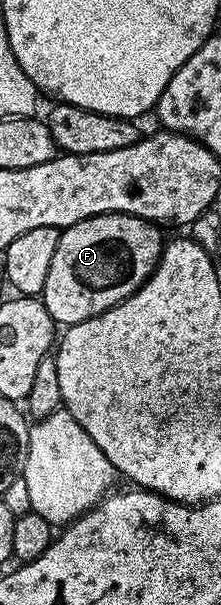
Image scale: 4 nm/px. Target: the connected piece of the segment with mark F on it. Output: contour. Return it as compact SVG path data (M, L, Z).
M121 213L94 215L85 221L77 221L72 227L62 228L57 253L53 253L49 277L45 277L45 289L41 296L45 309L56 324L70 325L92 319L129 298L154 273L159 263L165 246L165 238L159 231L162 230L147 219Z

